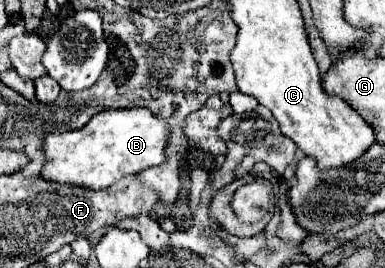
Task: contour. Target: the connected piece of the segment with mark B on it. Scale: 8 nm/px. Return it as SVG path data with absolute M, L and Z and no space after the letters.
M147 108L103 110L93 116L83 128L63 134L45 136L45 166L43 178L59 184L87 186L101 190L115 184L127 174L139 174L145 168L159 166L167 160L167 140L171 130L167 122Z

